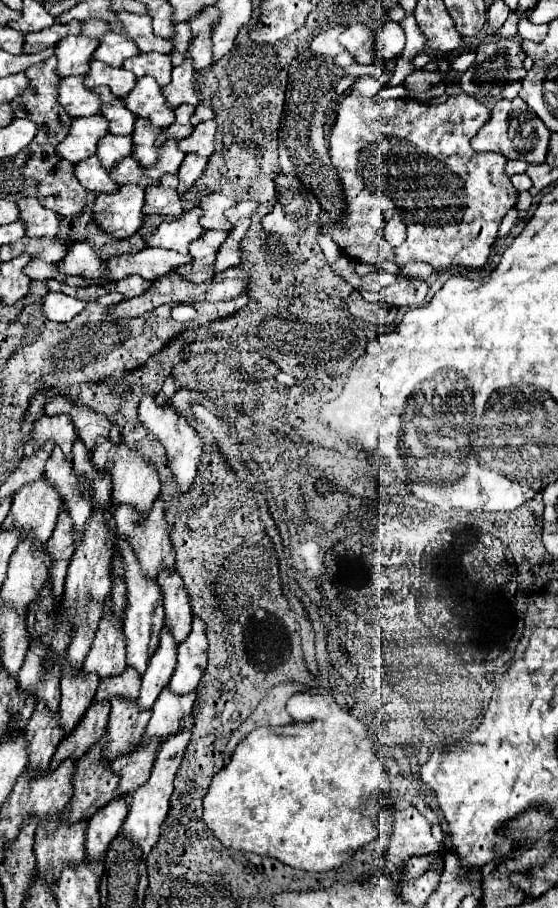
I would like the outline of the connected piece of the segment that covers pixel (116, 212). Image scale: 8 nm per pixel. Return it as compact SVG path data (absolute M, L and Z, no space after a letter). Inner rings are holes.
M121 185L117 193L101 193L93 203L95 225L115 239L131 237L143 223L143 189Z

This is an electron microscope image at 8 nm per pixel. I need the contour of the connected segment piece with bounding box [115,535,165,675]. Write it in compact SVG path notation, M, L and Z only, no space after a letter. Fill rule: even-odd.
M117 535L115 537L117 543L117 551L119 557L123 559L123 579L127 585L127 607L123 613L123 629L125 629L125 637L127 637L127 665L131 665L133 669L137 669L137 673L145 673L149 657L155 653L157 645L159 645L159 631L163 627L163 619L165 619L165 611L163 611L163 597L161 597L161 589L159 583L149 577L145 577L145 573L141 571L141 565L135 557L135 551L131 549L131 545L125 541L125 537Z

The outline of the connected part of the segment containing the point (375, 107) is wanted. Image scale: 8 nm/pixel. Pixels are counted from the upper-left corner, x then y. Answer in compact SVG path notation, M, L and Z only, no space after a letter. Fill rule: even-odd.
M347 95L339 109L337 109L337 121L329 133L329 157L333 167L337 169L339 177L341 177L341 187L343 187L343 195L345 195L345 215L343 221L333 223L329 221L325 227L331 233L333 241L341 247L341 251L355 259L355 261L363 261L363 263L377 263L377 259L385 259L385 261L393 261L397 265L405 265L409 261L427 261L433 267L447 267L449 263L457 263L457 265L465 265L465 267L483 267L487 263L487 257L491 253L491 245L497 239L497 229L501 225L501 219L505 217L505 213L509 209L515 207L517 203L517 191L511 183L511 179L505 175L505 163L507 159L501 153L479 153L475 149L471 149L471 139L477 133L477 129L489 119L491 113L491 105L475 99L471 95L451 95L447 99L447 103L443 105L425 105L421 101L415 99L387 99L387 101L375 101L373 97L359 97L359 95ZM393 211L405 211L405 227L407 227L407 241L401 247L389 247L389 243L385 241L385 225L387 225L387 215L391 215Z

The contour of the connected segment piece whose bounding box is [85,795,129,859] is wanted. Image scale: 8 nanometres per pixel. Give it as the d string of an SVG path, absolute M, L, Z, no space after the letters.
M119 795L89 819L87 845L85 845L89 859L99 859L107 853L107 847L113 841L113 837L117 837L121 823L127 817L127 811L129 811L129 805L125 797Z

